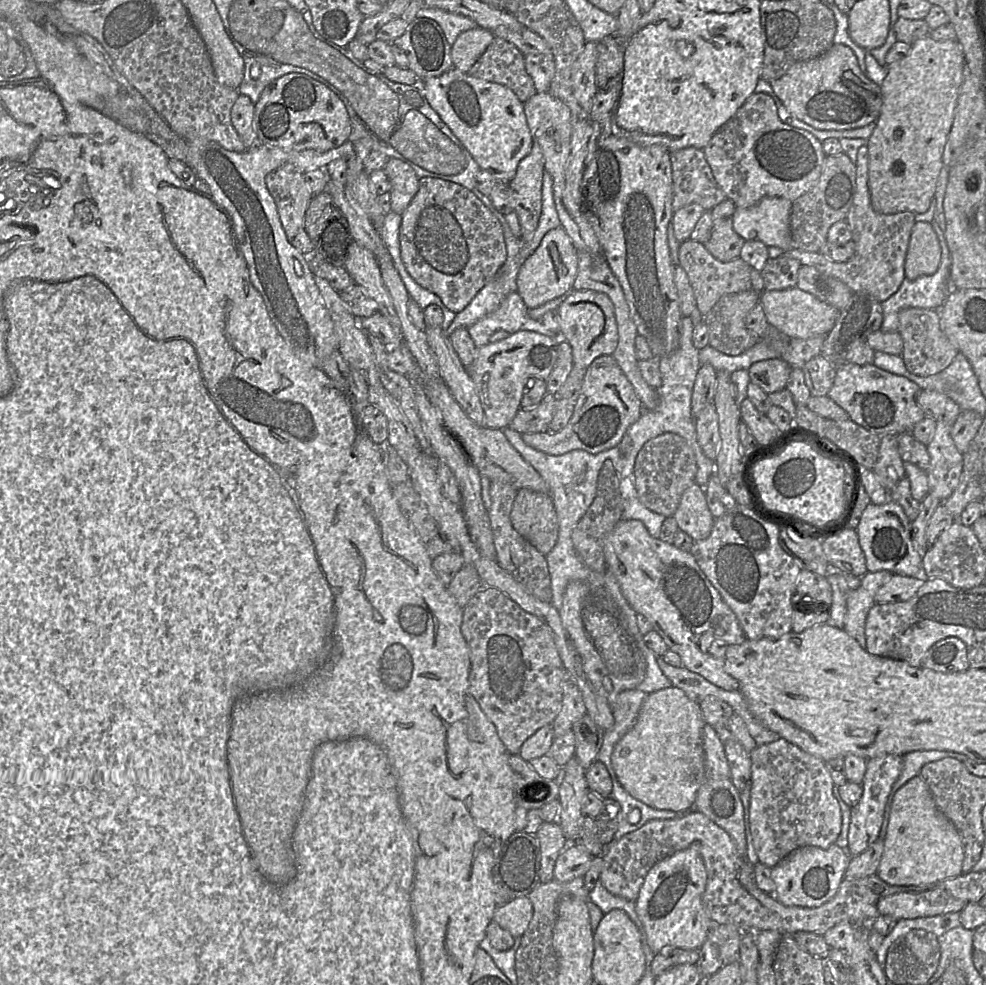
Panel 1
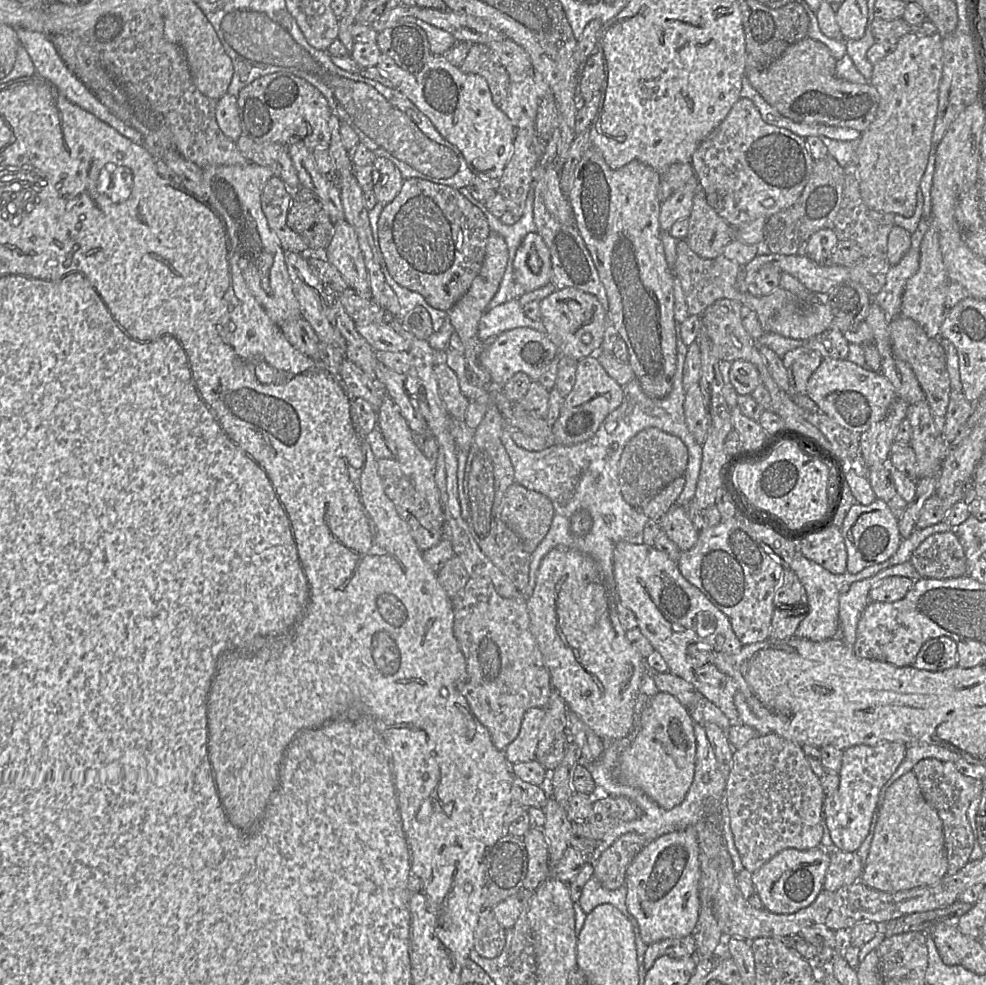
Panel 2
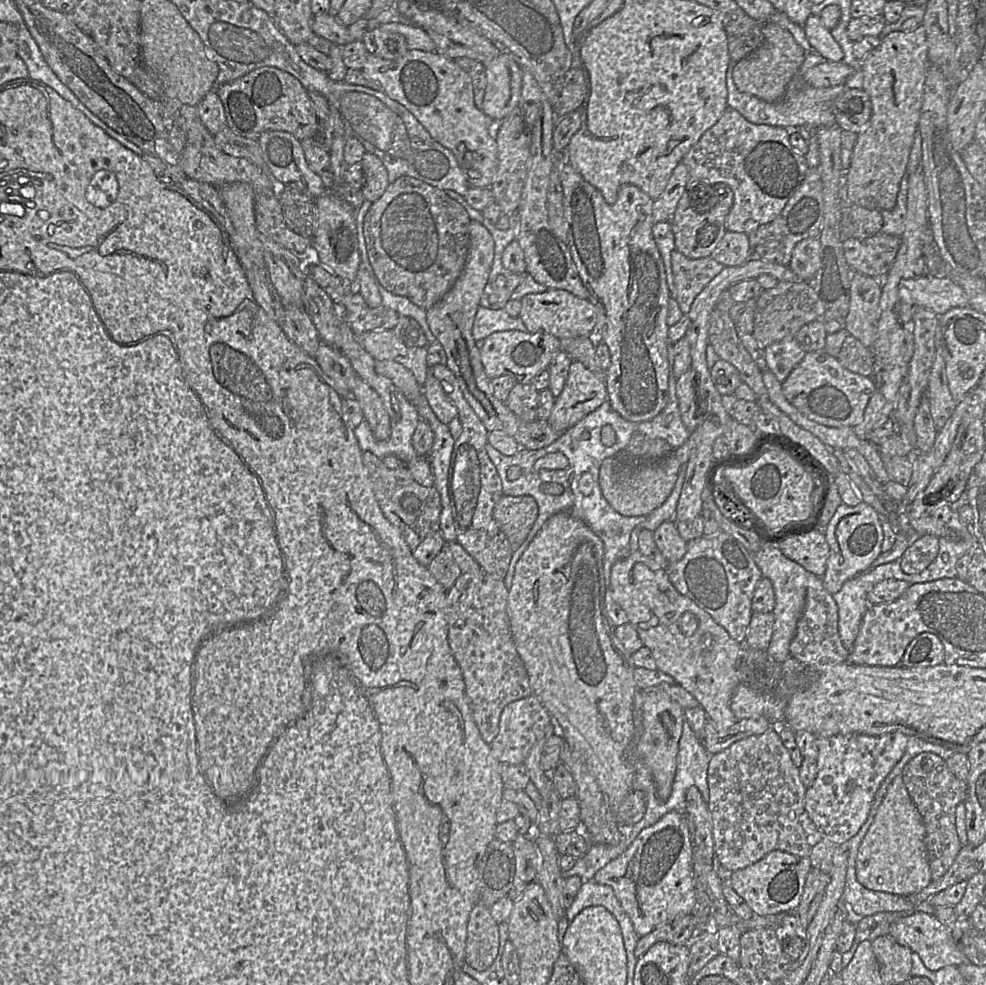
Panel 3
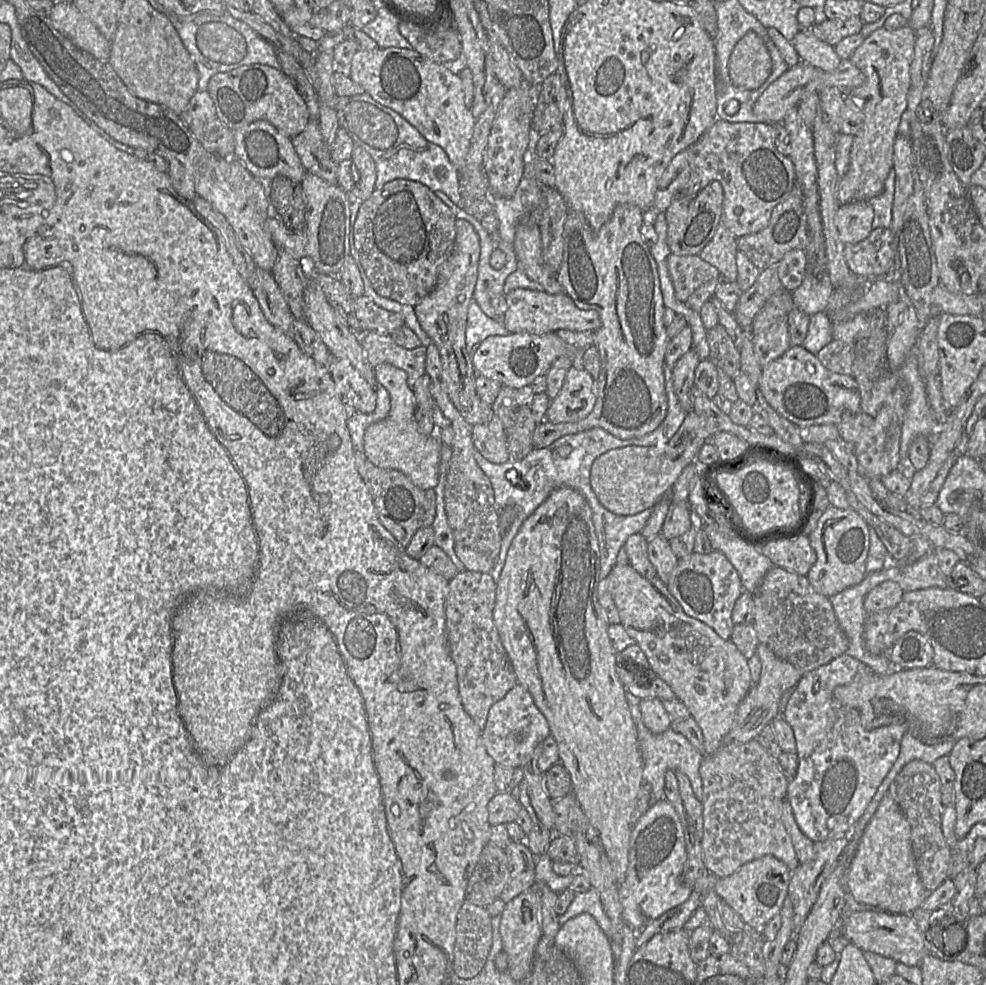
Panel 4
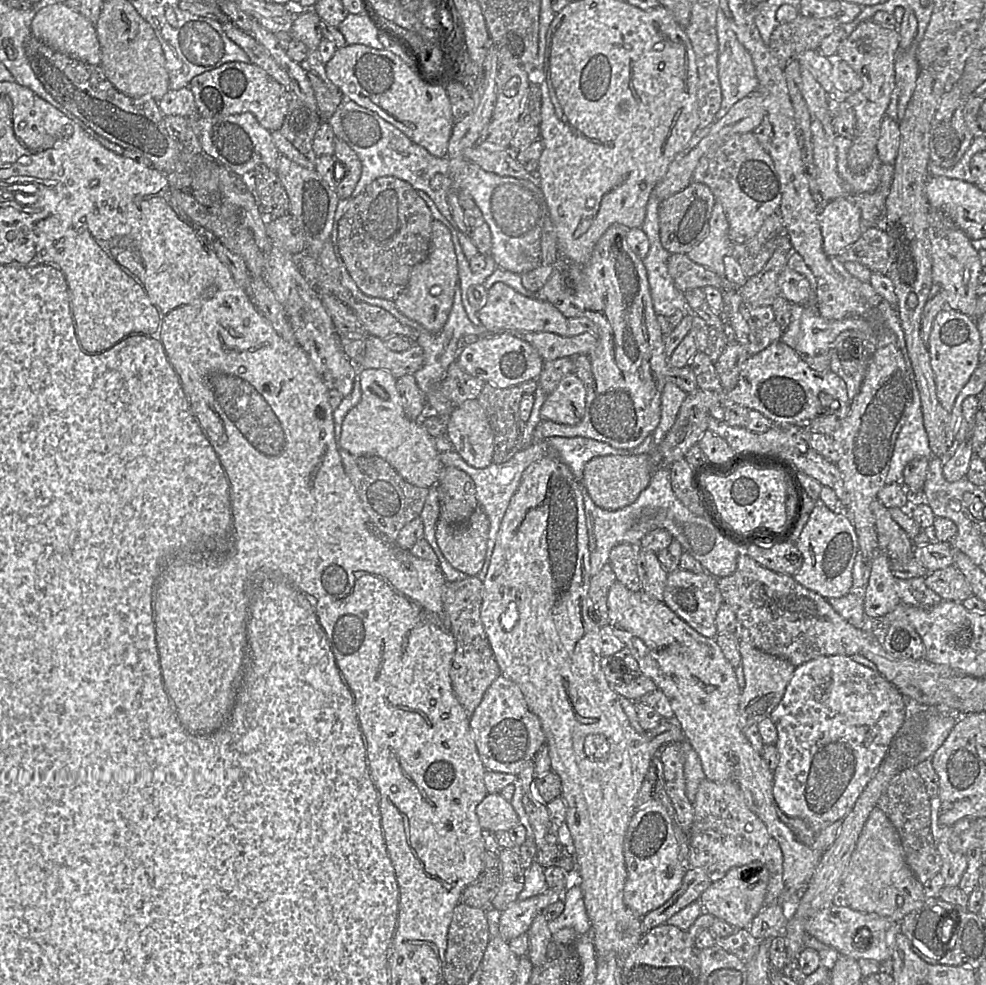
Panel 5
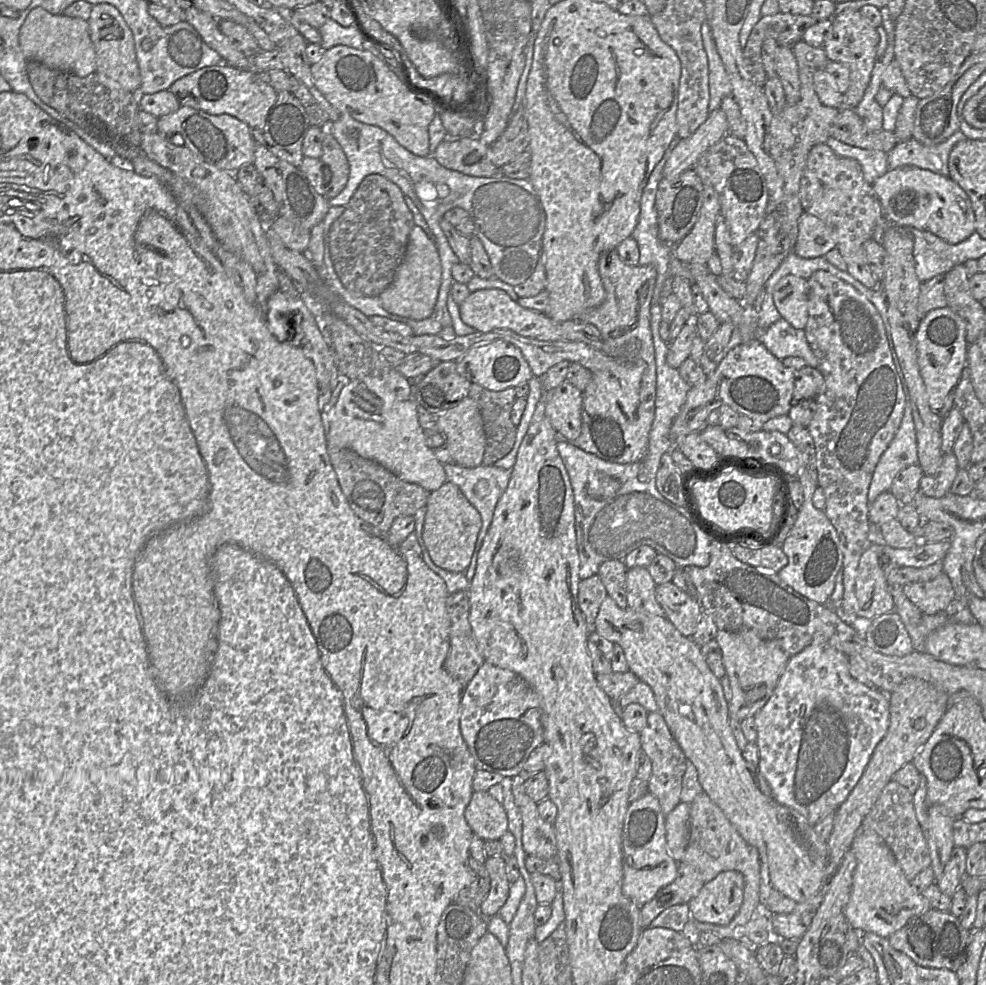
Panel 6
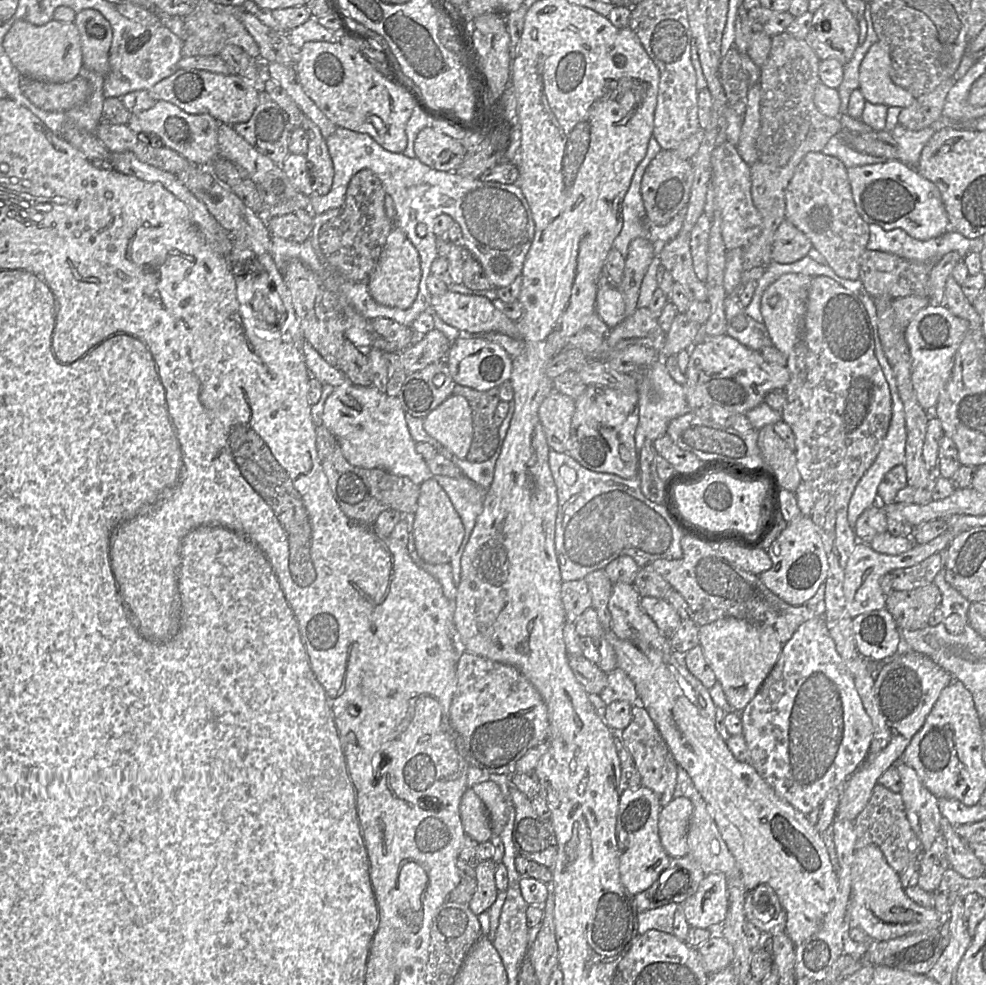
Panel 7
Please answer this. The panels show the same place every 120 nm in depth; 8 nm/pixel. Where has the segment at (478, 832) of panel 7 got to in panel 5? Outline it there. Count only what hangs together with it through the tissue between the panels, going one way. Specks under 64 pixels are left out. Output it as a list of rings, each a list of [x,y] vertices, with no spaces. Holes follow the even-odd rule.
[[[488,793],[476,808],[479,823],[484,831],[509,831],[519,823],[510,801],[497,793]]]

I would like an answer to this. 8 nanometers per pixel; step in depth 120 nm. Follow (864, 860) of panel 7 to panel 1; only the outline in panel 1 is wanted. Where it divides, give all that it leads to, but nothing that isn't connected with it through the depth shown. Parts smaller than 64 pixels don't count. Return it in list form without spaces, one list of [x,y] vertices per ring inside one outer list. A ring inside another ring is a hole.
[[[918,775],[894,794],[884,837],[884,851],[876,874],[894,886],[924,886],[961,874],[965,853],[961,835],[938,809],[933,795]]]

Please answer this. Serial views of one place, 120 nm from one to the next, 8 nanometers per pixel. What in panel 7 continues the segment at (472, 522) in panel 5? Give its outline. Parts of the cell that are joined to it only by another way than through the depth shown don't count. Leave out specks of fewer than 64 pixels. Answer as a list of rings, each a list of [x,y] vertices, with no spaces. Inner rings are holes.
[[[434,478],[423,482],[420,485],[412,526],[412,535],[419,557],[429,564],[450,563],[462,544],[464,534],[461,518],[444,489]]]

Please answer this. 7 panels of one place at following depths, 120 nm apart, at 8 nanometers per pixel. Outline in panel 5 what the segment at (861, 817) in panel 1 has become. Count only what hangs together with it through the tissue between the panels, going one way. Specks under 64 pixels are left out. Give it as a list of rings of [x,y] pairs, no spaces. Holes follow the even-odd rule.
[[[824,655],[797,666],[781,701],[769,715],[777,729],[775,747],[779,761],[773,771],[773,796],[780,810],[788,817],[802,819],[815,833],[836,821],[842,820],[853,809],[857,799],[875,776],[889,751],[894,737],[903,726],[906,717],[906,700],[899,690],[877,670],[864,666],[847,655]]]

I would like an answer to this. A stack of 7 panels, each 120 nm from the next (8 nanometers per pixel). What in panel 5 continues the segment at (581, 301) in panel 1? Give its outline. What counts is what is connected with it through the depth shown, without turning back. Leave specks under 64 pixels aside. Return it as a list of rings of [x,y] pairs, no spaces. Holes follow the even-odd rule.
[[[497,282],[488,289],[485,305],[477,311],[478,318],[489,331],[518,330],[527,332],[551,332],[570,337],[584,332],[597,337],[597,325],[587,317],[566,317],[553,304],[533,297],[527,297],[503,282]]]

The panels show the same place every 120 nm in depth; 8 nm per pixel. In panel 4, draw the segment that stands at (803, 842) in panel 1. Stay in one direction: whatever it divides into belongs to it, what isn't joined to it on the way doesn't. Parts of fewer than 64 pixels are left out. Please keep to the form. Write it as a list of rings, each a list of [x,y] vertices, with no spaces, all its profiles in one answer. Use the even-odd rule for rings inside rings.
[[[757,740],[722,746],[715,754],[704,756],[700,767],[703,797],[703,837],[700,841],[703,862],[717,878],[732,875],[742,865],[766,855],[774,856],[794,871],[800,865],[791,838],[782,820],[782,805],[786,800],[789,781],[777,758],[772,757]]]

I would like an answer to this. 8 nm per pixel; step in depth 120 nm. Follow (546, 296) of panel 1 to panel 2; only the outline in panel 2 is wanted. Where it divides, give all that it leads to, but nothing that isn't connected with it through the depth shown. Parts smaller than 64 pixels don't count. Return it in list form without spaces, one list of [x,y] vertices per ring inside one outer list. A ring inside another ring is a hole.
[[[536,232],[528,233],[518,247],[513,261],[515,283],[530,292],[550,283],[552,274],[550,251]]]

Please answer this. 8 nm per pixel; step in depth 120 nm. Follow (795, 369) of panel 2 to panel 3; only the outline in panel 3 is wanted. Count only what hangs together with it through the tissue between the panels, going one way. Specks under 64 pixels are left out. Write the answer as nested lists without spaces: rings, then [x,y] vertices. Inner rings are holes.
[[[794,338],[784,339],[765,348],[765,358],[769,370],[783,382],[791,371],[802,361],[806,351]]]

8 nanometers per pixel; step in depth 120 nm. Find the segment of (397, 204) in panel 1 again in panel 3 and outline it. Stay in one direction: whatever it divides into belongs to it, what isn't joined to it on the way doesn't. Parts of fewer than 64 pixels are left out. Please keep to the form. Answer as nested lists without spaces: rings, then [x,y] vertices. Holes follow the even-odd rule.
[[[366,152],[361,160],[365,181],[360,189],[364,199],[374,202],[381,197],[388,185],[388,172],[383,162],[374,154]]]

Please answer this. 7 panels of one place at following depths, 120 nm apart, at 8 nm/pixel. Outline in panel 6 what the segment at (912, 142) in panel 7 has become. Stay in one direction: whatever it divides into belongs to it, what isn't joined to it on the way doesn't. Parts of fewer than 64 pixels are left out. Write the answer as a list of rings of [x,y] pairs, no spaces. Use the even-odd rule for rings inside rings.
[[[957,131],[947,140],[935,145],[922,144],[914,137],[900,141],[888,152],[889,169],[913,166],[948,176],[950,152],[963,139],[968,139],[968,137]]]

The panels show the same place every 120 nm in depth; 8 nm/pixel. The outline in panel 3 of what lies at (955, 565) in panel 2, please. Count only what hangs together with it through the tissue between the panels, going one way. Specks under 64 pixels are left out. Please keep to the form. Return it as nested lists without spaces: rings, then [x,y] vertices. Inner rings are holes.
[[[922,535],[903,553],[900,567],[906,574],[918,574],[936,558],[938,551],[939,538]]]

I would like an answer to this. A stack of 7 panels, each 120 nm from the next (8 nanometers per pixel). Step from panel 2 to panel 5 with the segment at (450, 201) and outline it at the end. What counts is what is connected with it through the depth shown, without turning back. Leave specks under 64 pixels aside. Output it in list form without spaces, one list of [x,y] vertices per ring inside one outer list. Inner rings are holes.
[[[384,176],[368,184],[355,198],[338,222],[335,248],[349,275],[364,294],[394,300],[407,286],[412,269],[424,261],[430,250],[431,223],[434,220],[425,200],[408,182]]]

